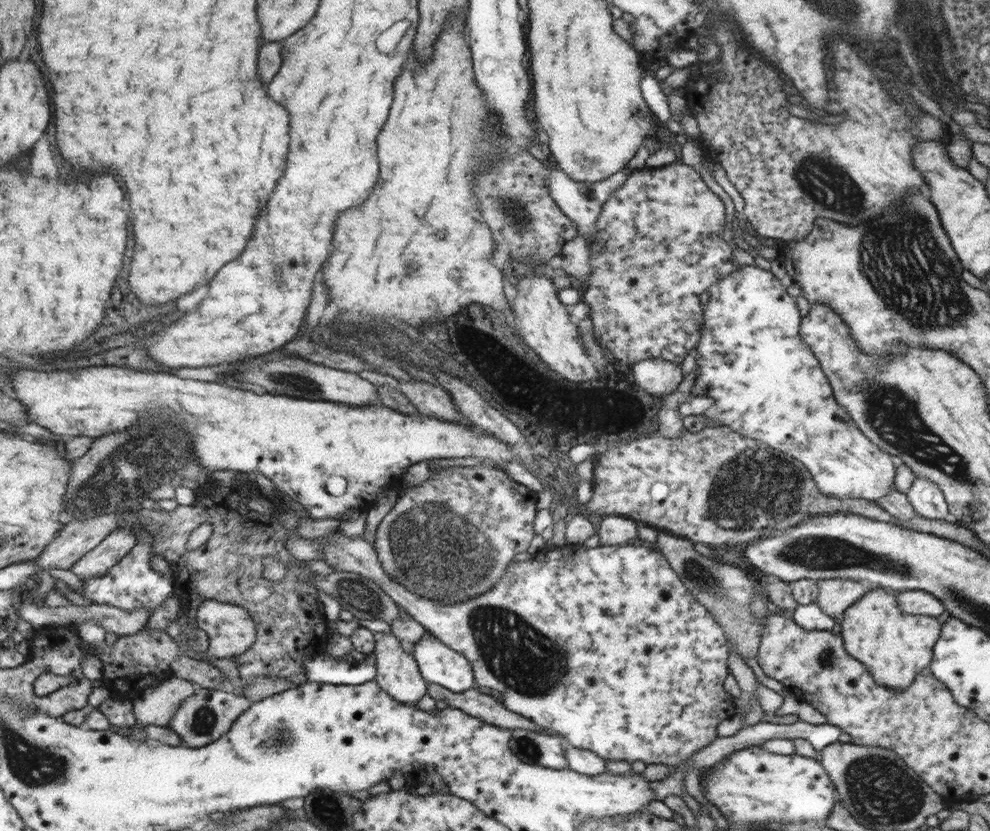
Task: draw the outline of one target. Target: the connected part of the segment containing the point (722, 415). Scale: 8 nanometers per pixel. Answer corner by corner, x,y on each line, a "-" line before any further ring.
744,266
738,270
727,274
727,277
720,279
712,290
708,290
710,298
706,302
707,312
704,314
704,338
700,339
700,346
696,349
696,362
698,365
698,375
695,378
691,394
693,396
709,396
713,398
712,406
709,406
703,415
709,420
716,423
716,426
729,426
738,434
744,435
746,438
763,442
768,447
780,452
788,453
795,459
807,466
811,471
813,478
820,491
825,495
831,495
836,498
865,498
869,501
876,502
880,497
885,497
885,494
894,487
895,470
897,461
890,453
882,451
870,438
864,436
856,423
851,419
851,416
846,413
846,409
837,403
827,376
823,374
819,360
815,357
813,350
804,338
800,337
800,312
798,306
794,302
794,298
788,296
788,292
784,290
784,286
780,284
780,280
774,276
772,272
764,270
757,266

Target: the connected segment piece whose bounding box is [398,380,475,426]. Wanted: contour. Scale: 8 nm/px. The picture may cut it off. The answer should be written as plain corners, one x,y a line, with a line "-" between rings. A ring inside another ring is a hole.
398,381
399,390
408,397
422,415
475,426
465,414
460,412
457,404
453,404
453,398
446,389
436,387
426,381

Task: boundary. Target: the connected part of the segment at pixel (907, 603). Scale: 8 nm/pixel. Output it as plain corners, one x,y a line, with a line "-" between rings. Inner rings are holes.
920,590
894,591
900,608
908,614
944,617
946,607
932,594

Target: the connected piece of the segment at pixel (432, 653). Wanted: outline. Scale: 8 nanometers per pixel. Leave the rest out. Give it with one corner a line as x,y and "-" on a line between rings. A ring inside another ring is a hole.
433,634
423,636
414,644
413,653
423,678
450,690
464,692
474,686
471,661
452,650

